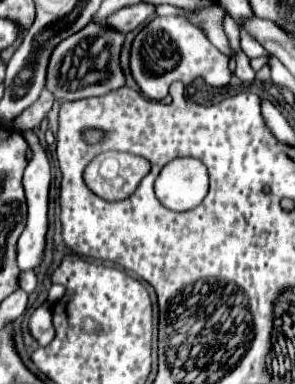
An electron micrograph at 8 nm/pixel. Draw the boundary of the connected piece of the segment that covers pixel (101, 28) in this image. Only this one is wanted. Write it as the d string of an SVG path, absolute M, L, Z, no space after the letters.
M89 22L77 34L71 34L57 44L49 58L45 88L55 100L83 100L93 96L105 96L125 86L125 74L119 62L125 34L103 22Z

